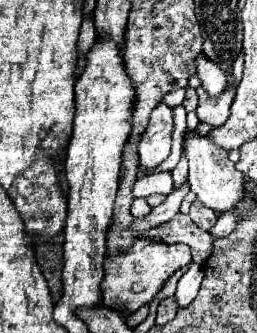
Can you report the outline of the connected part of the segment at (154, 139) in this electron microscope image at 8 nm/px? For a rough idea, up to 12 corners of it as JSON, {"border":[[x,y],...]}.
{"border":[[157,104],[139,140],[143,168],[171,152],[173,110]]}

